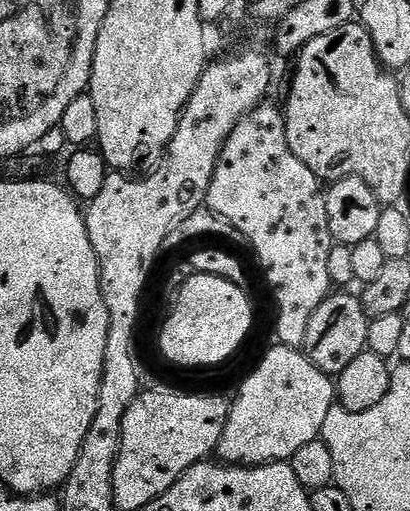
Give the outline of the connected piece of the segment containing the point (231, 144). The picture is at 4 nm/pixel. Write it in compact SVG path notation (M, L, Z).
M269 104L256 105L226 139L211 179L207 207L227 219L246 242L249 240L277 300L276 340L292 349L301 349L315 307L331 292L327 258L335 242L331 223L327 223L326 190L311 167L291 151L284 112Z

